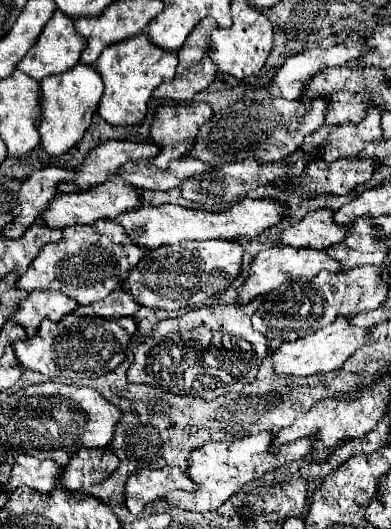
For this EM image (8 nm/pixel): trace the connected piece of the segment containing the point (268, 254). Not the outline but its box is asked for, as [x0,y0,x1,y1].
[238,247,340,305]

